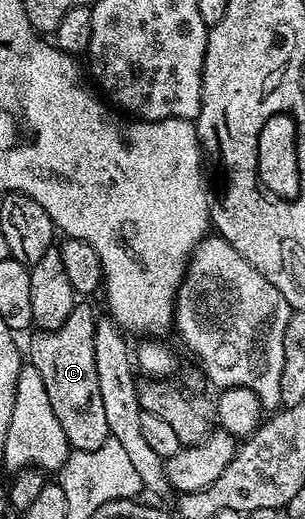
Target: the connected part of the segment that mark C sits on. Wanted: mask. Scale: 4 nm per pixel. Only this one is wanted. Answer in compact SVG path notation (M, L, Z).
M90 302L75 303L72 314L64 318L64 326L39 331L38 337L30 344L30 356L28 352L29 363L40 374L40 379L44 382L44 390L48 390L48 399L52 401L52 410L64 429L71 449L76 452L97 450L110 439L108 421L104 415L104 401L100 398L100 381L96 376L96 322L98 319Z

